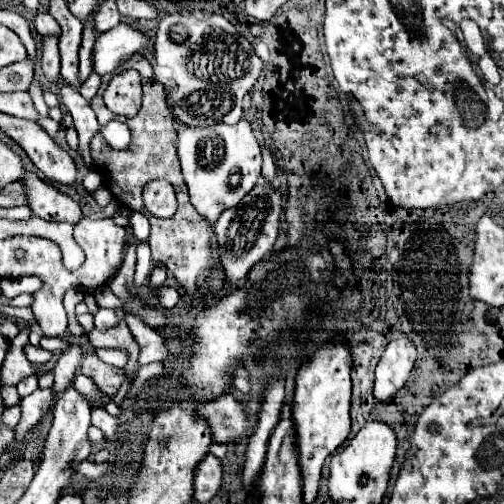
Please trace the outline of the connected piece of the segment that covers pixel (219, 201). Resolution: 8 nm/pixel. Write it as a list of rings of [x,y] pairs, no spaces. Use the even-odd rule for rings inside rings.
[[[245,119],[237,125],[217,123],[211,127],[187,127],[177,123],[177,133],[177,155],[191,203],[207,221],[215,223],[217,217],[225,209],[237,205],[261,177],[261,147]]]

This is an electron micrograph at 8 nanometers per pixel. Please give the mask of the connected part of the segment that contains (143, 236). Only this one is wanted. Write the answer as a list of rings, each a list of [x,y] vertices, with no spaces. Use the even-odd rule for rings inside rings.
[[[133,213],[131,215],[131,227],[133,227],[133,235],[139,243],[149,239],[149,221],[143,213]]]

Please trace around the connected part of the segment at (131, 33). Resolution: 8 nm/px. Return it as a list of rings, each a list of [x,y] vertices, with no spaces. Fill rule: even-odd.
[[[119,23],[117,27],[99,35],[95,43],[93,67],[99,75],[111,73],[121,67],[133,53],[141,53],[149,47],[151,39],[147,33]]]

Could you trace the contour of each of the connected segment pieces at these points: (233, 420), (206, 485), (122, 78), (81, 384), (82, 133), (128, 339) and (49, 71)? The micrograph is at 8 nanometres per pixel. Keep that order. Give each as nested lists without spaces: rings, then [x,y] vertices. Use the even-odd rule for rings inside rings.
[[[231,393],[221,395],[219,399],[201,405],[199,415],[207,417],[207,421],[213,429],[213,439],[217,443],[237,441],[239,437],[245,435],[245,431],[249,427],[243,405]]]
[[[209,453],[195,471],[195,495],[193,495],[195,501],[199,503],[211,501],[219,493],[221,483],[223,483],[221,461]]]
[[[123,71],[115,75],[105,89],[105,105],[115,115],[135,117],[141,107],[141,77],[137,71]]]
[[[77,373],[75,379],[73,379],[73,387],[75,387],[81,395],[85,395],[85,399],[89,399],[93,407],[103,407],[103,405],[105,405],[103,399],[101,399],[99,389],[97,389],[97,385],[93,383],[91,377],[87,377],[87,375],[83,375],[83,373]]]
[[[59,81],[61,85],[61,99],[67,107],[67,111],[71,113],[73,117],[73,125],[79,133],[79,149],[83,153],[83,159],[85,159],[85,165],[91,167],[91,155],[89,155],[89,141],[91,137],[99,131],[99,123],[95,119],[95,113],[89,105],[87,99],[83,99],[77,91],[69,89],[69,85],[65,85],[65,81]]]
[[[121,321],[117,327],[111,327],[109,331],[99,331],[93,329],[87,333],[89,343],[95,349],[127,349],[127,365],[125,365],[125,373],[133,373],[137,369],[137,357],[139,357],[139,345],[137,339],[133,337],[133,333],[129,333],[129,327]]]
[[[55,37],[43,39],[43,57],[41,57],[41,71],[47,81],[59,81],[59,49]]]

